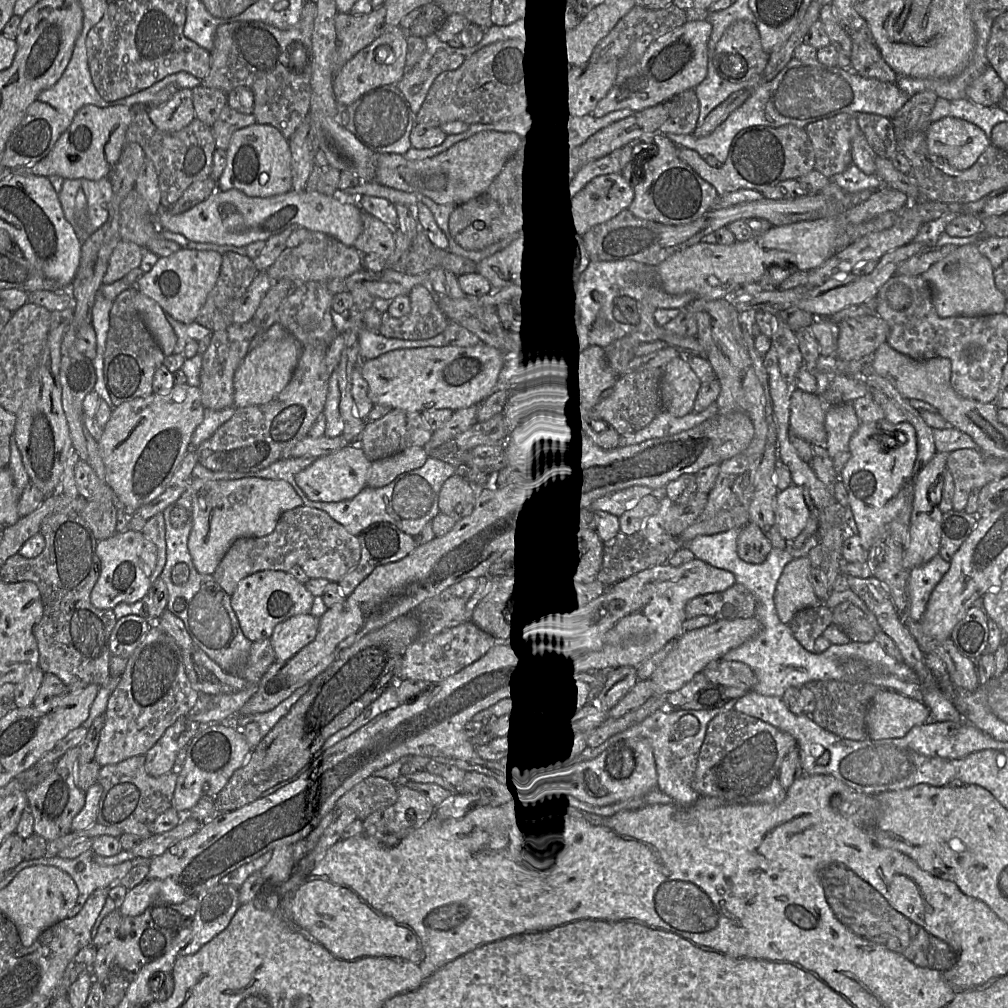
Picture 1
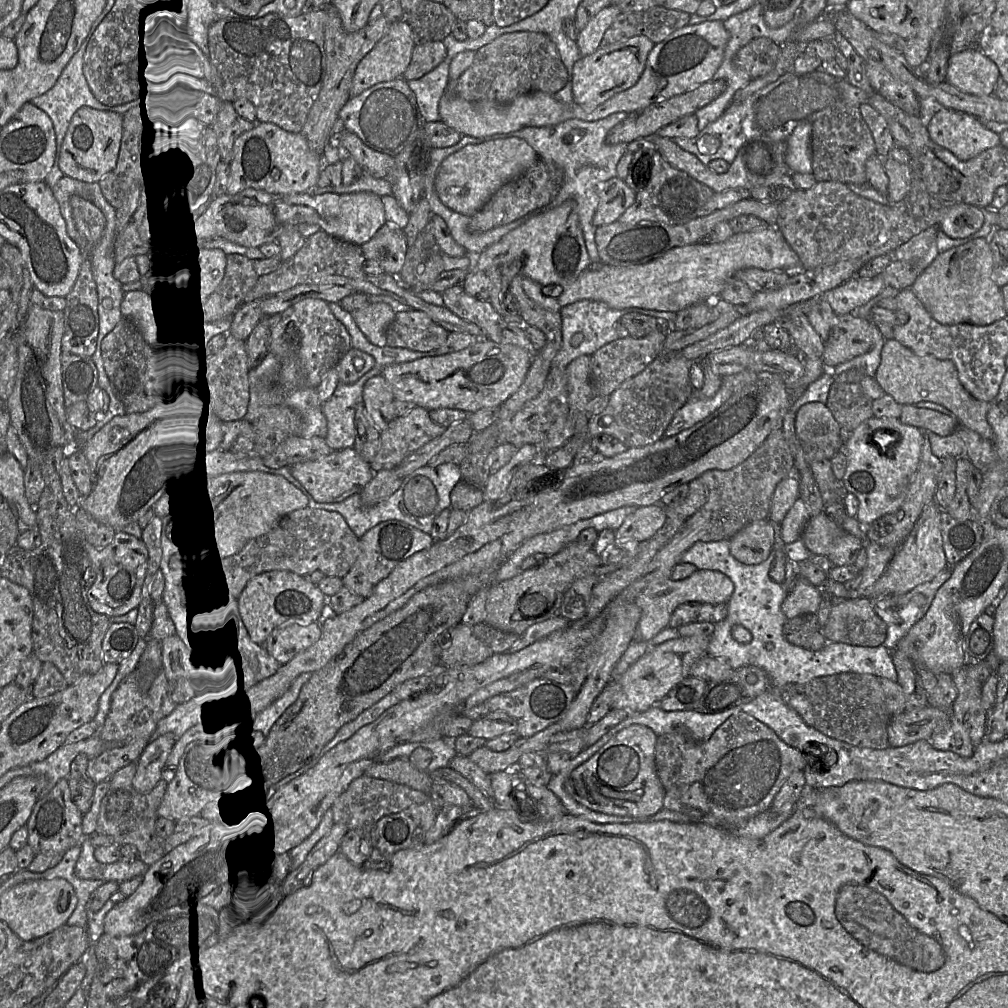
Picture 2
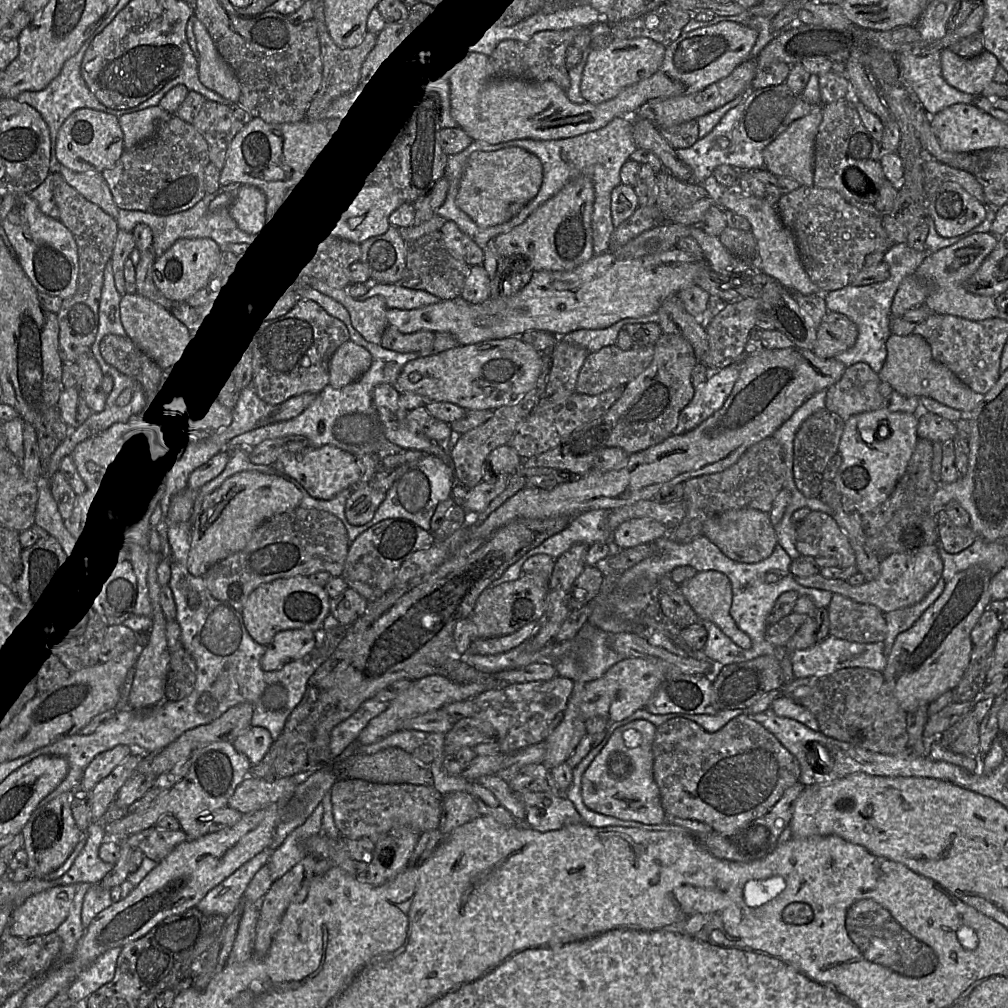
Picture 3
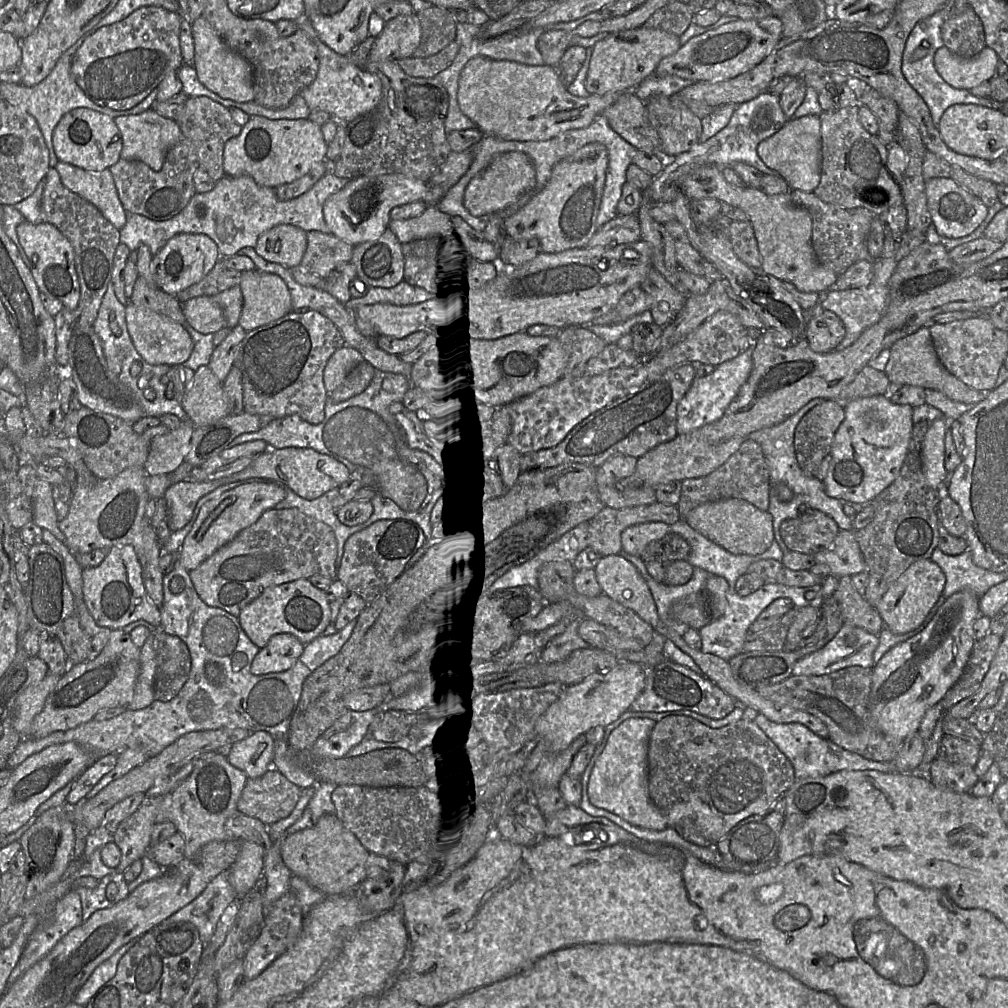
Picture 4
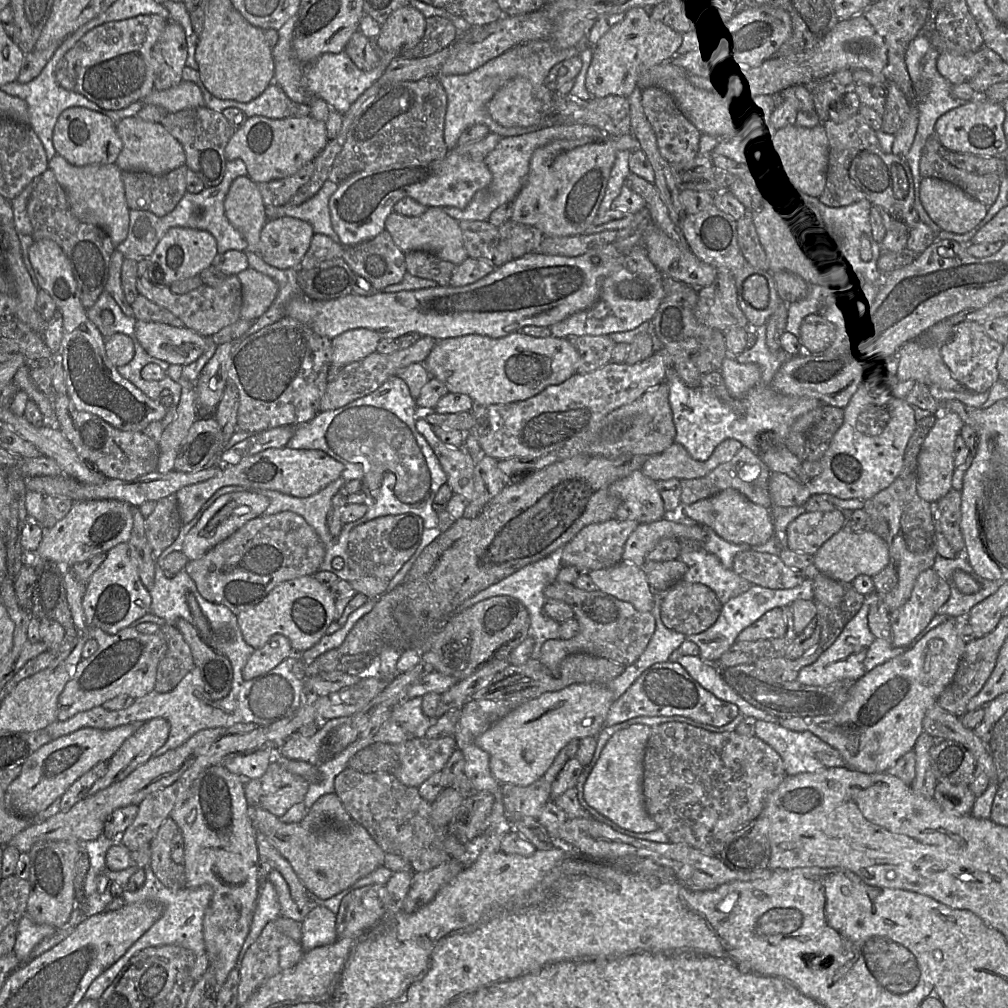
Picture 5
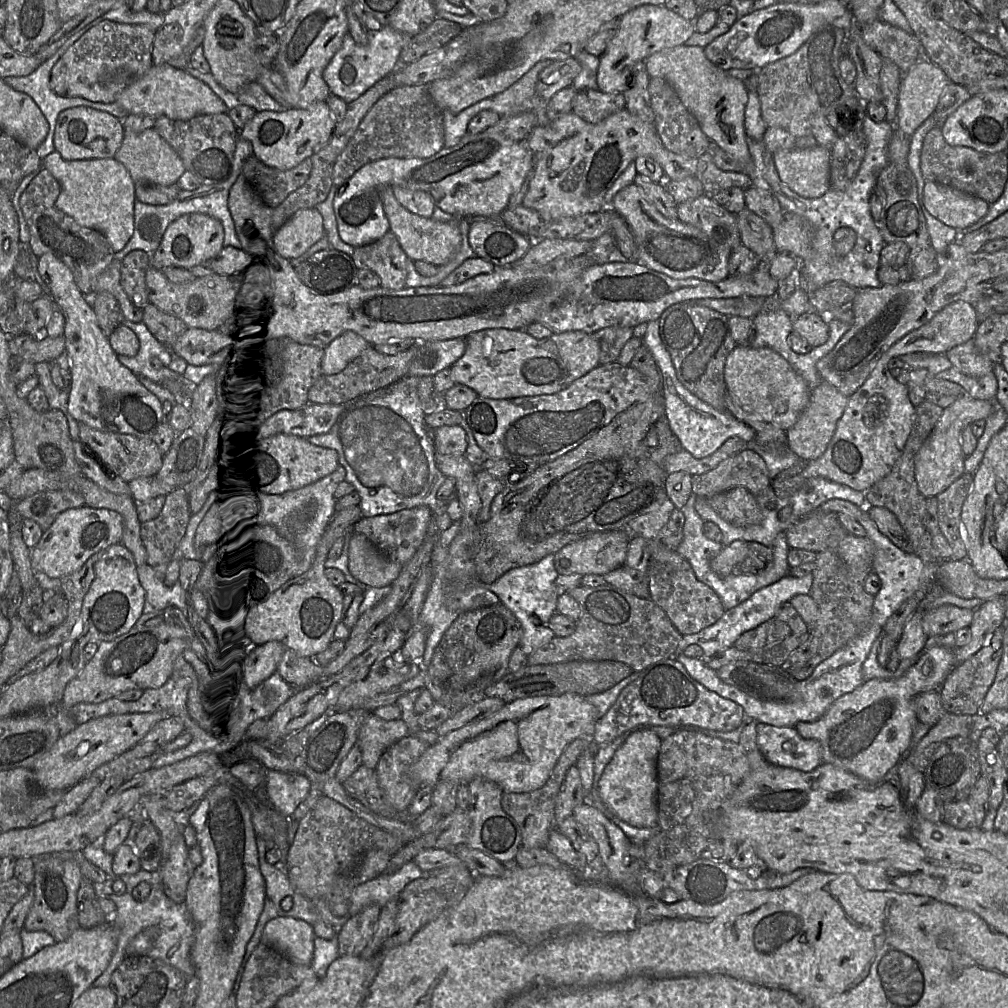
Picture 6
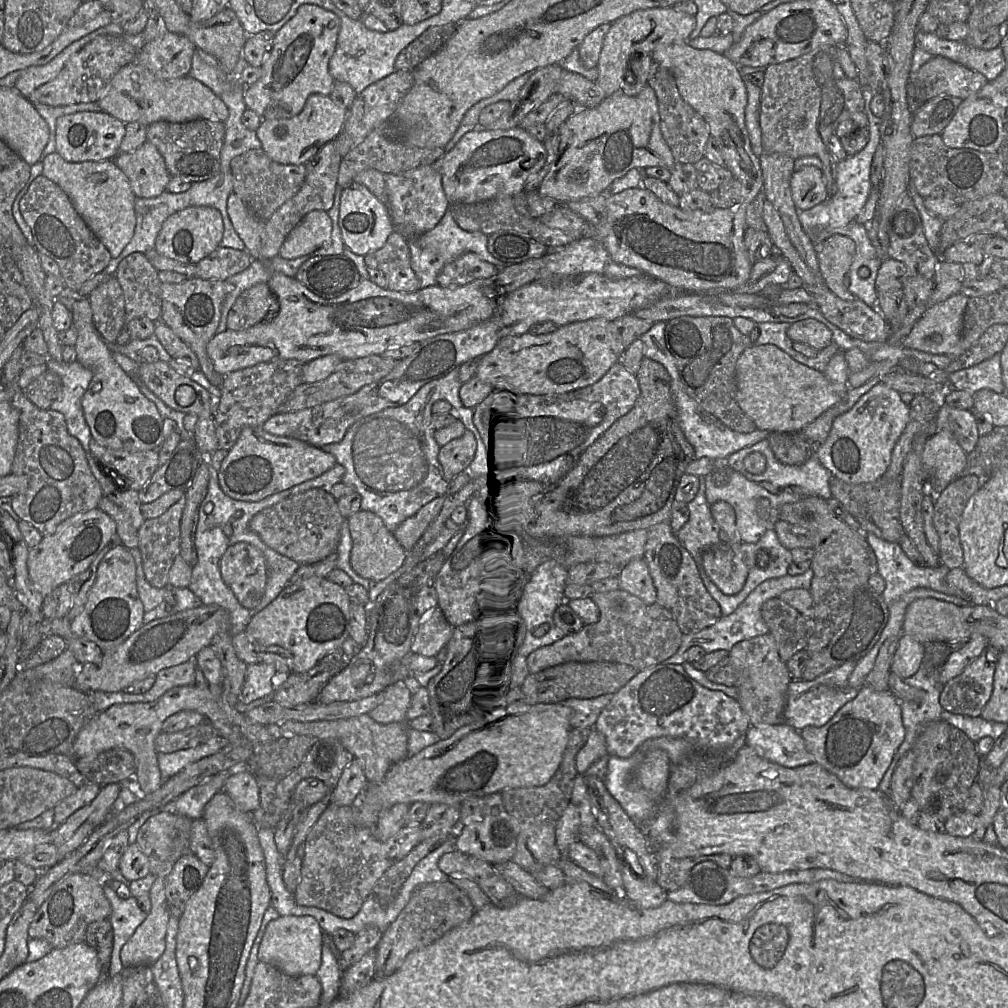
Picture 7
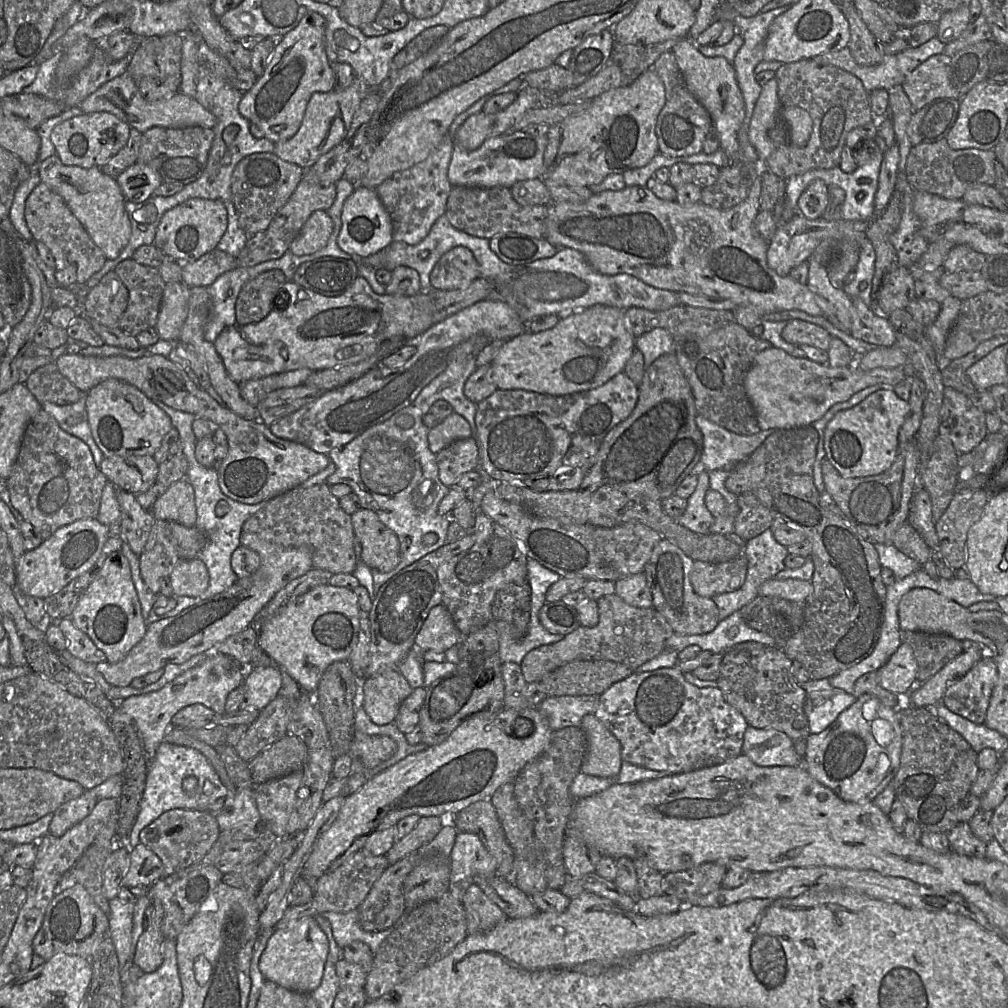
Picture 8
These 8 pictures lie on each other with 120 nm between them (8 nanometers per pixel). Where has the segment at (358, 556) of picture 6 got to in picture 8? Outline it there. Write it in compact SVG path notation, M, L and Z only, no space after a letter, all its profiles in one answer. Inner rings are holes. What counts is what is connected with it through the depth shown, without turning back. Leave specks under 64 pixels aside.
M360 508L351 516L354 535L360 547L360 561L370 569L389 572L400 561L400 542L372 510Z

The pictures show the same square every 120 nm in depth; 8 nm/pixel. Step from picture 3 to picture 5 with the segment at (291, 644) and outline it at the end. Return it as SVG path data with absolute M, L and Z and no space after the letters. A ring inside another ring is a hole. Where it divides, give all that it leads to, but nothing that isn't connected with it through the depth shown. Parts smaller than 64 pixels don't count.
M281 634L272 635L265 645L255 649L242 670L244 680L256 678L294 654L291 643Z

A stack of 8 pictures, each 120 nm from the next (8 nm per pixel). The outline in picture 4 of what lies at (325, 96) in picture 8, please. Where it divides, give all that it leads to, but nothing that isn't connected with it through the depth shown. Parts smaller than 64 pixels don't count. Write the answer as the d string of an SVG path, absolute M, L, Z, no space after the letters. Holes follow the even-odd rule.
M251 116L241 133L224 147L223 169L226 176L248 175L264 187L294 182L307 174L315 164L326 161L328 144L321 126L308 119L278 119Z

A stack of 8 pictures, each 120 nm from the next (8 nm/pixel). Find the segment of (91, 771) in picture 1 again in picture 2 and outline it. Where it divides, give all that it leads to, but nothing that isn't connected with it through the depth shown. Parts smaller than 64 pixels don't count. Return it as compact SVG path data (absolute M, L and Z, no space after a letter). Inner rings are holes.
M78 754L71 763L68 784L71 799L84 815L91 807L95 783L87 773L88 757Z

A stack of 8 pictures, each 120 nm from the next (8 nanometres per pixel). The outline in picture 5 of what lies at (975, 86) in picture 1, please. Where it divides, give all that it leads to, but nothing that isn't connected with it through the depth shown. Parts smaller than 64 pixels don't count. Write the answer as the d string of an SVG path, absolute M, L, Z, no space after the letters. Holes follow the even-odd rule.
M984 47L969 54L941 52L936 62L938 72L952 85L970 81L988 62Z

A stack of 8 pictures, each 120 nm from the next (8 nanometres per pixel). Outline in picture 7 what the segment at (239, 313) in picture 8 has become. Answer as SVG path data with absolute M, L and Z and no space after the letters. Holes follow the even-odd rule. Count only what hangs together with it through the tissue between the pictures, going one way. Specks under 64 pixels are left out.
M257 283L235 300L227 318L227 329L239 331L264 321L270 301L277 302L267 283Z

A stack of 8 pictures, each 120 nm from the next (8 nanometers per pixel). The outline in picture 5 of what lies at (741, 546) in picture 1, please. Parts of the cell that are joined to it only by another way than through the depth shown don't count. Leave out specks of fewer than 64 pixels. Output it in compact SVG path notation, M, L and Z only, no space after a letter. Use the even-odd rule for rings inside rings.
M735 489L722 490L693 504L680 503L680 513L695 520L699 525L710 528L719 537L732 544L760 545L775 534L770 509L750 501Z

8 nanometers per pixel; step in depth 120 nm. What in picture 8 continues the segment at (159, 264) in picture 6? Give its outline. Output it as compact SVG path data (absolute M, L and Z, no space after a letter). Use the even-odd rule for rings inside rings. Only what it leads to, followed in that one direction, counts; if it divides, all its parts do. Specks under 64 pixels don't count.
M191 198L164 213L153 244L177 263L193 262L216 248L227 224L227 210L223 202Z

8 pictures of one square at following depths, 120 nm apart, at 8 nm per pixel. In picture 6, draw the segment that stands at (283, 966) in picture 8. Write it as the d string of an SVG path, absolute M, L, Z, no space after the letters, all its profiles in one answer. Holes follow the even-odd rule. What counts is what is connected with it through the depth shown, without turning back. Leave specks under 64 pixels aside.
M275 917L266 923L261 944L278 950L291 961L310 965L314 952L313 927L302 920L289 917Z

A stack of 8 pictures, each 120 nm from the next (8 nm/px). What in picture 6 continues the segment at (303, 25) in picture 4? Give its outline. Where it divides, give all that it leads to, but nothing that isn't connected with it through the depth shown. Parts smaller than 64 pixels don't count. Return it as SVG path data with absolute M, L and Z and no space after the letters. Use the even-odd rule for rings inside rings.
M384 26L379 30L369 30L368 43L359 45L348 32L343 39L342 47L323 71L323 79L330 92L346 103L357 99L376 82L398 68L401 51L410 39L408 35L390 26Z

